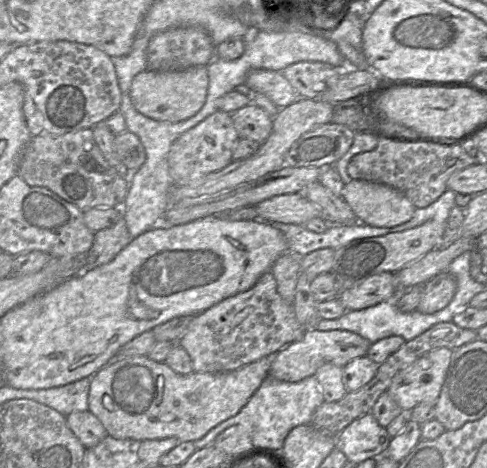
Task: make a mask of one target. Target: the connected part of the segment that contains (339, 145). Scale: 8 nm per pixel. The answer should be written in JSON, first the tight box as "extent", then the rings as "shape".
{"extent":[284,123,354,167],"shape":[[[326,123],[304,133],[290,147],[284,167],[333,166],[351,147],[354,130],[346,125]]]}

